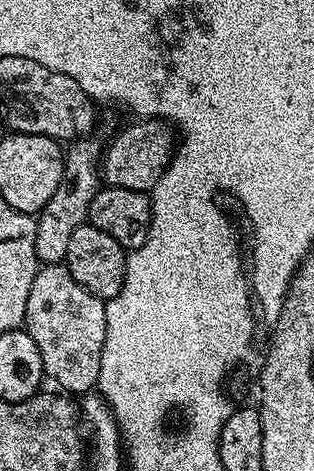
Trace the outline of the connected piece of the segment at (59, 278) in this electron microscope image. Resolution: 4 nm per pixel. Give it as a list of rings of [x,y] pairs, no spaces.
[[[66,264],[43,265],[33,279],[23,325],[33,343],[37,343],[37,351],[41,351],[44,374],[50,380],[52,377],[64,394],[87,395],[98,386],[106,314],[104,301],[85,291],[85,287],[69,275]]]

